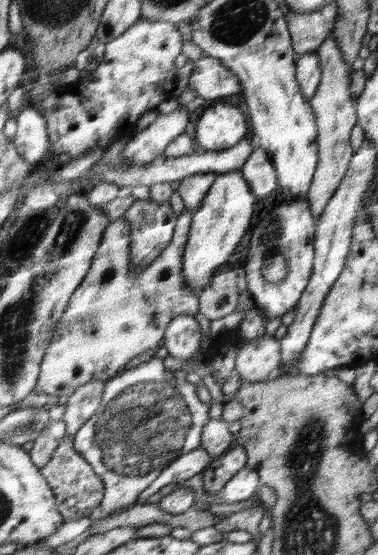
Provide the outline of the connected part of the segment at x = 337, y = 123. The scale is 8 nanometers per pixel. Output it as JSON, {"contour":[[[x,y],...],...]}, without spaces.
{"contour":[[[330,35],[325,43],[315,51],[322,60],[322,82],[315,93],[315,97],[309,100],[315,115],[320,115],[320,171],[316,172],[316,183],[312,185],[312,195],[306,195],[308,203],[311,204],[312,215],[316,219],[322,215],[330,197],[338,189],[340,181],[347,172],[351,158],[354,156],[354,149],[351,147],[350,132],[357,124],[357,113],[355,101],[350,97],[349,78],[346,63],[341,57],[333,35]]]}

